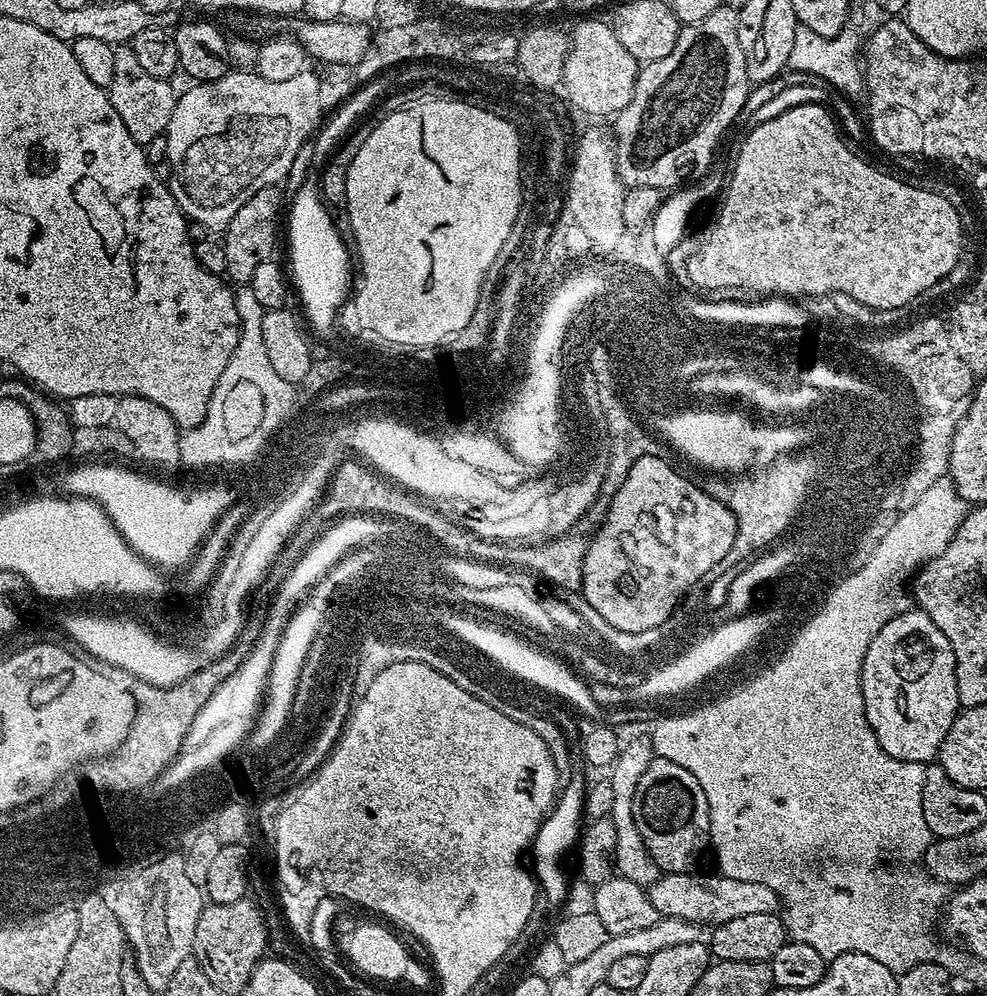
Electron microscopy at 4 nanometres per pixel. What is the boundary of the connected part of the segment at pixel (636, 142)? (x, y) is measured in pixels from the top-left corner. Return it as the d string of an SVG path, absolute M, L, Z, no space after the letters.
M722 6L714 10L714 14L706 14L702 22L690 24L690 30L694 30L690 46L684 48L674 68L668 74L662 74L662 82L656 84L656 88L646 98L636 126L626 132L626 126L620 122L620 172L623 172L624 180L627 180L631 188L654 186L676 190L709 175L712 155L715 154L724 131L743 110L744 103L748 100L748 88L750 89L746 58L736 37L736 14L737 9Z

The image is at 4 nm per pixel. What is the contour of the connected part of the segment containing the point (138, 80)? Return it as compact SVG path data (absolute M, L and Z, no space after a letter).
M130 46L116 48L114 54L114 78L112 85L107 88L107 94L114 110L118 110L118 118L130 130L130 134L142 146L149 146L156 139L163 137L168 130L168 123L176 105L177 89L171 88L171 83L162 78L154 78L134 58L134 50Z

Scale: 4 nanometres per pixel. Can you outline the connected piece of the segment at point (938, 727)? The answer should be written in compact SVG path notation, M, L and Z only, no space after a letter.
M899 612L894 618L890 618L890 622L886 622L886 626L882 626L882 630L878 630L878 634L874 634L866 650L866 658L862 658L860 685L866 722L870 722L870 730L874 730L874 738L878 738L878 746L882 746L882 750L890 758L927 765L939 757L942 742L954 718L961 711L961 706L954 650L946 634L942 634L942 630L938 630L938 626L930 622L925 612Z

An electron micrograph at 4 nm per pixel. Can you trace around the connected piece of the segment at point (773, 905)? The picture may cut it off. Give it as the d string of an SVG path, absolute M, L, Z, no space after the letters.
M663 873L655 883L649 885L646 893L657 915L695 924L710 922L709 924L717 925L733 918L742 918L743 915L772 913L779 909L779 900L770 886L726 878L719 874L710 876L698 873Z

